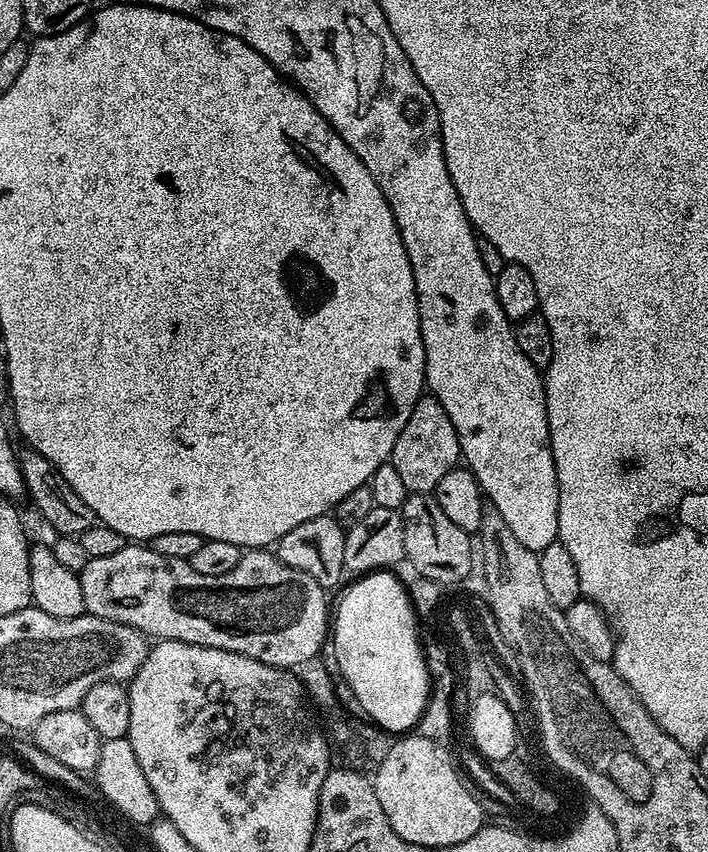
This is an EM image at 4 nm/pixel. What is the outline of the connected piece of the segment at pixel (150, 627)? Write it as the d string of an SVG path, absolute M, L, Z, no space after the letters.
M128 542L122 550L118 550L118 554L106 554L106 558L90 558L78 575L87 615L128 624L157 641L177 640L218 650L230 650L234 654L246 654L246 658L266 662L266 666L296 670L299 664L304 664L315 656L317 659L323 653L330 636L329 593L318 582L314 582L310 574L302 574L302 570L286 566L286 562L279 560L272 550L245 551L234 570L214 578L198 574L187 560L164 557L150 546Z

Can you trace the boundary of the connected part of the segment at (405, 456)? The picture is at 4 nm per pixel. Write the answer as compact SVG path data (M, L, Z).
M431 394L421 395L419 402L410 410L410 418L406 418L406 426L402 426L402 434L398 434L398 442L394 442L394 450L390 463L402 478L409 494L414 492L435 493L438 482L451 468L457 467L461 459L458 434L454 430L454 422L450 422L450 414L442 410L442 402Z

